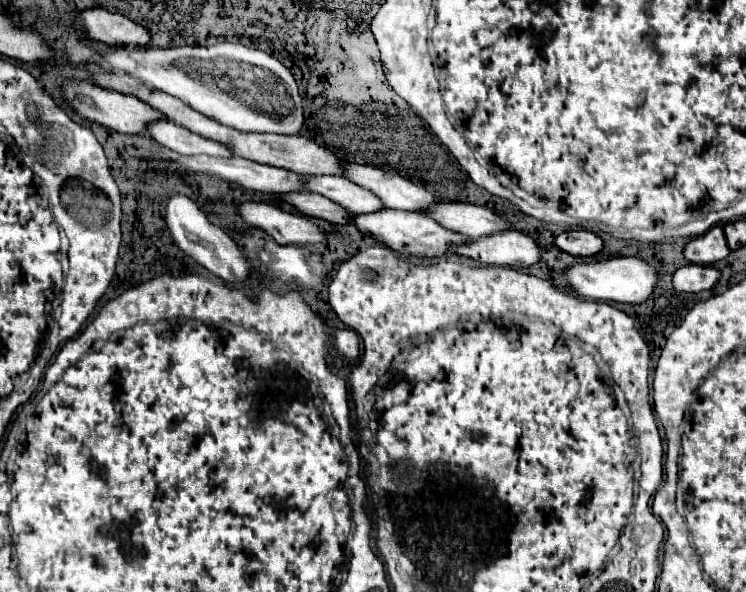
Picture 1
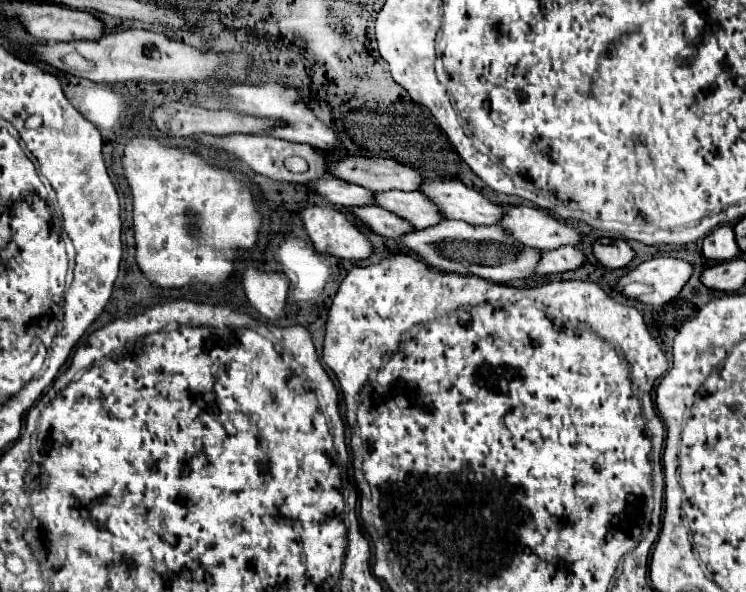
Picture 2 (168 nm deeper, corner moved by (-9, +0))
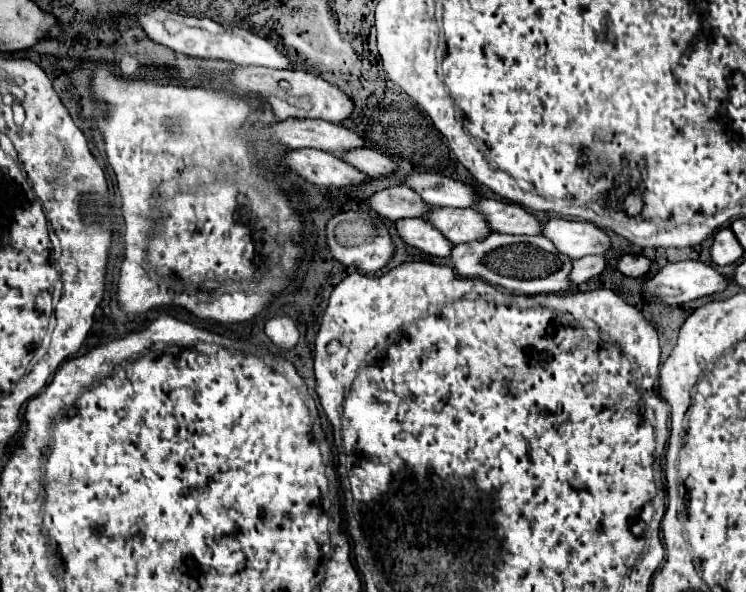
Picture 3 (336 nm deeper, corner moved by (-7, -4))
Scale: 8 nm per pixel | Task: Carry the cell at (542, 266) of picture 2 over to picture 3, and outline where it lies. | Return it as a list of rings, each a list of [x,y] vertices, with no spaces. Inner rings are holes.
[[[586,256],[586,258],[580,258],[574,262],[574,268],[572,268],[572,284],[582,284],[582,282],[588,282],[590,278],[598,276],[606,266],[606,258],[604,256]]]

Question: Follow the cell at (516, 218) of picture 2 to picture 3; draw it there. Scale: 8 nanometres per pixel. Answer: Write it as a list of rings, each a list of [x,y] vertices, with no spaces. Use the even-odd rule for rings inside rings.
[[[552,218],[544,224],[542,234],[548,236],[554,246],[572,260],[610,250],[610,236],[590,222]]]

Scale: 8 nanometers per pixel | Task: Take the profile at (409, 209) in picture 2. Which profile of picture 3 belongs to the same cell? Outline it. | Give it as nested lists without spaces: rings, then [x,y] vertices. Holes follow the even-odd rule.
[[[434,208],[434,216],[428,216],[426,220],[454,244],[484,240],[492,232],[486,216],[470,208]]]

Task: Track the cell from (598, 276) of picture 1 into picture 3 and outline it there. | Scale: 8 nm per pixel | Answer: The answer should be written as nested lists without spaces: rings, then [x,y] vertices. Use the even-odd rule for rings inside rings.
[[[686,260],[686,262],[668,264],[652,280],[648,280],[646,286],[644,286],[644,298],[646,300],[666,302],[666,304],[684,304],[684,302],[692,302],[696,298],[720,294],[720,292],[724,292],[728,288],[728,284],[730,284],[728,276],[720,274],[710,264],[704,264],[700,260]]]

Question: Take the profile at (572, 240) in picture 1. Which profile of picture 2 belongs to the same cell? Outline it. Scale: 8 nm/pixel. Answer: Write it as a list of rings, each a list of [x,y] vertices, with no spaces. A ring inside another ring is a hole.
[[[598,238],[592,242],[594,258],[606,268],[624,268],[632,262],[634,252],[624,240],[614,238]]]

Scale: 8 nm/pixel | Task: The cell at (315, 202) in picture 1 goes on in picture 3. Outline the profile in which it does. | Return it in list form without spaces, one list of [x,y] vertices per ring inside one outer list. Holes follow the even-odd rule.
[[[400,220],[400,222],[396,222],[396,228],[398,228],[400,238],[406,244],[410,244],[426,254],[446,258],[446,256],[450,256],[450,252],[454,248],[454,244],[426,220]]]

